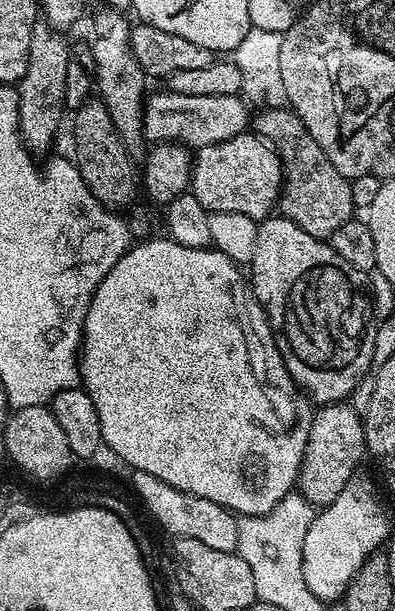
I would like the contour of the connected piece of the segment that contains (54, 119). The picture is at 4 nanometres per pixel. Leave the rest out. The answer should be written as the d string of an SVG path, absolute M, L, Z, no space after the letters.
M39 18L32 26L32 42L30 43L30 61L28 70L17 81L18 93L18 134L22 144L31 154L46 152L54 144L54 135L62 124L64 113L66 71L72 63L72 48L66 45L61 31L55 30Z

